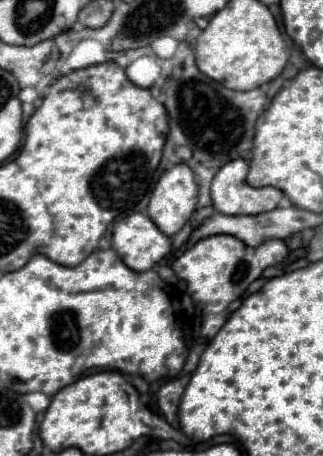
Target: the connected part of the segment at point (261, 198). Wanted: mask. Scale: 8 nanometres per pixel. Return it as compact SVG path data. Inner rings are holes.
M235 159L229 161L227 165L223 165L211 185L211 199L213 199L213 207L215 211L223 213L223 215L259 215L259 213L267 213L279 207L279 201L285 197L281 189L277 187L251 187L247 185L245 177L247 177L247 161L245 159Z

